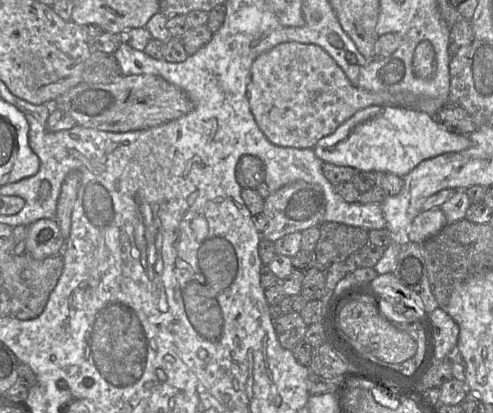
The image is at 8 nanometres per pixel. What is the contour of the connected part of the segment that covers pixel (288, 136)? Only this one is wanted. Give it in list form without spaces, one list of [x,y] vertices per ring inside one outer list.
[[[299,42],[280,43],[259,55],[251,65],[248,98],[253,117],[274,145],[293,148],[313,148],[323,137],[332,134],[342,123],[356,112],[369,106],[410,107],[421,97],[410,93],[370,92],[354,86],[343,70],[321,47]]]

